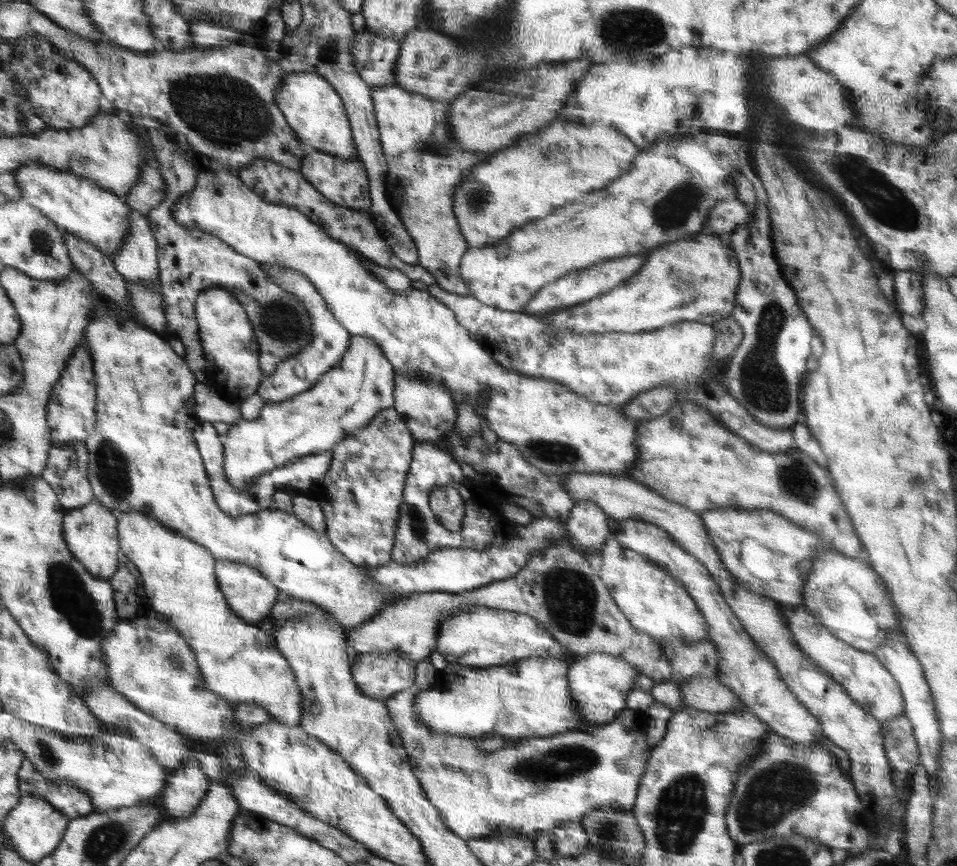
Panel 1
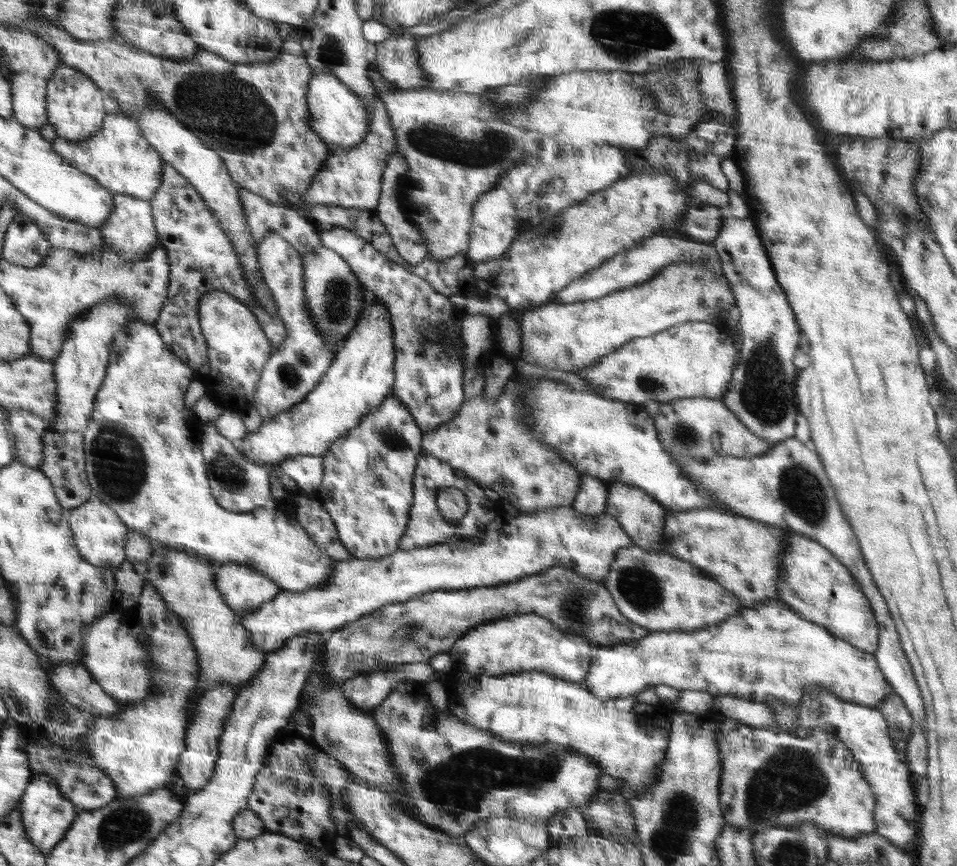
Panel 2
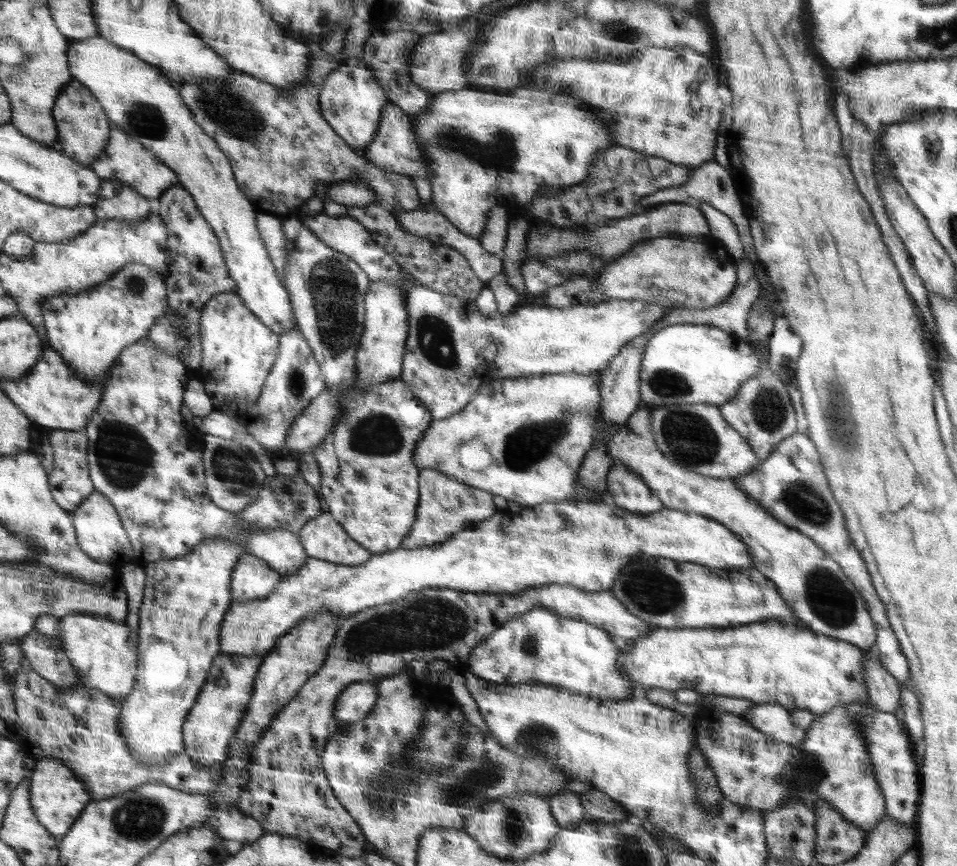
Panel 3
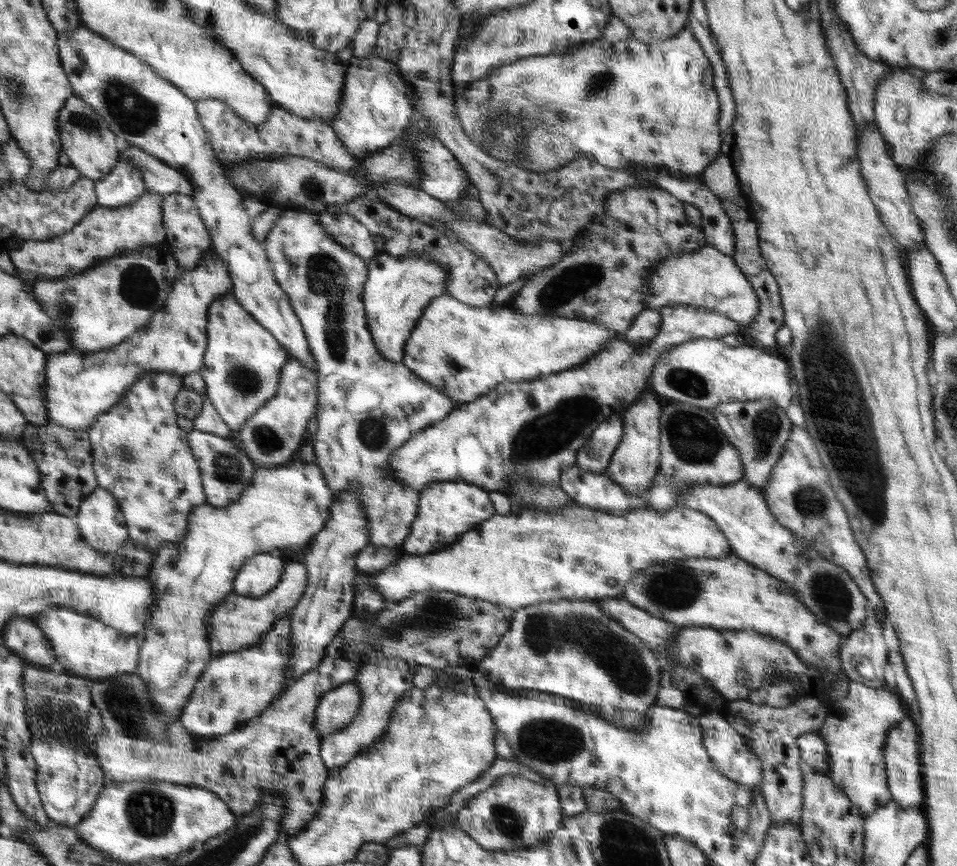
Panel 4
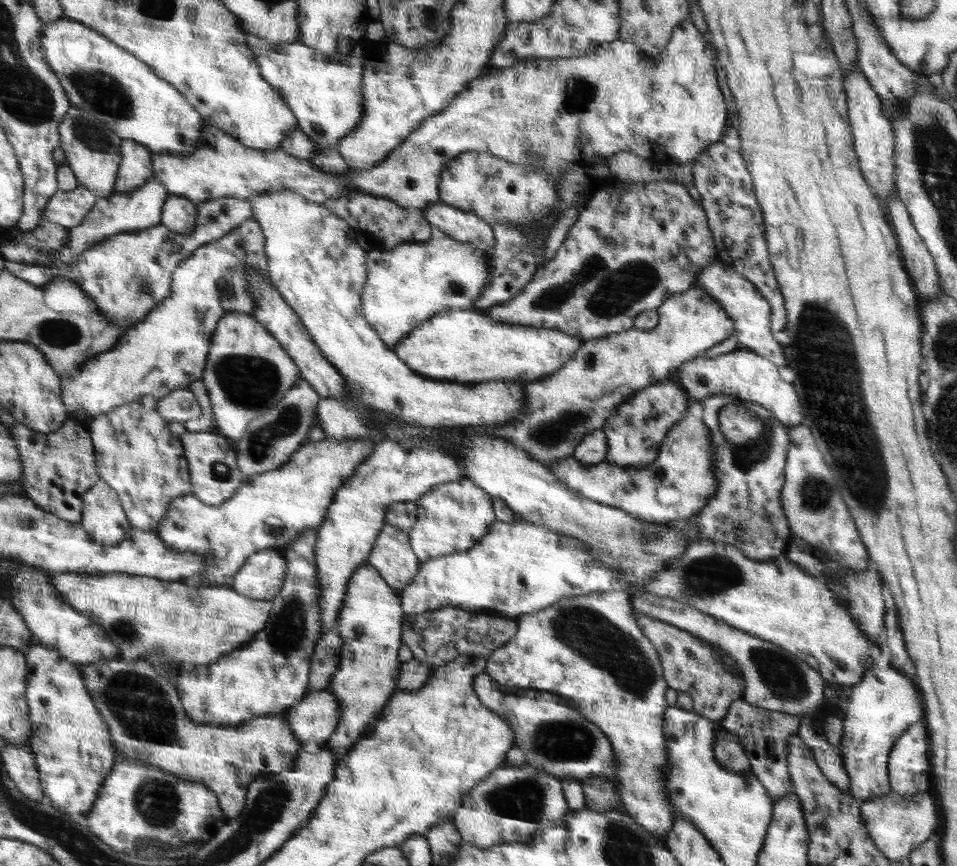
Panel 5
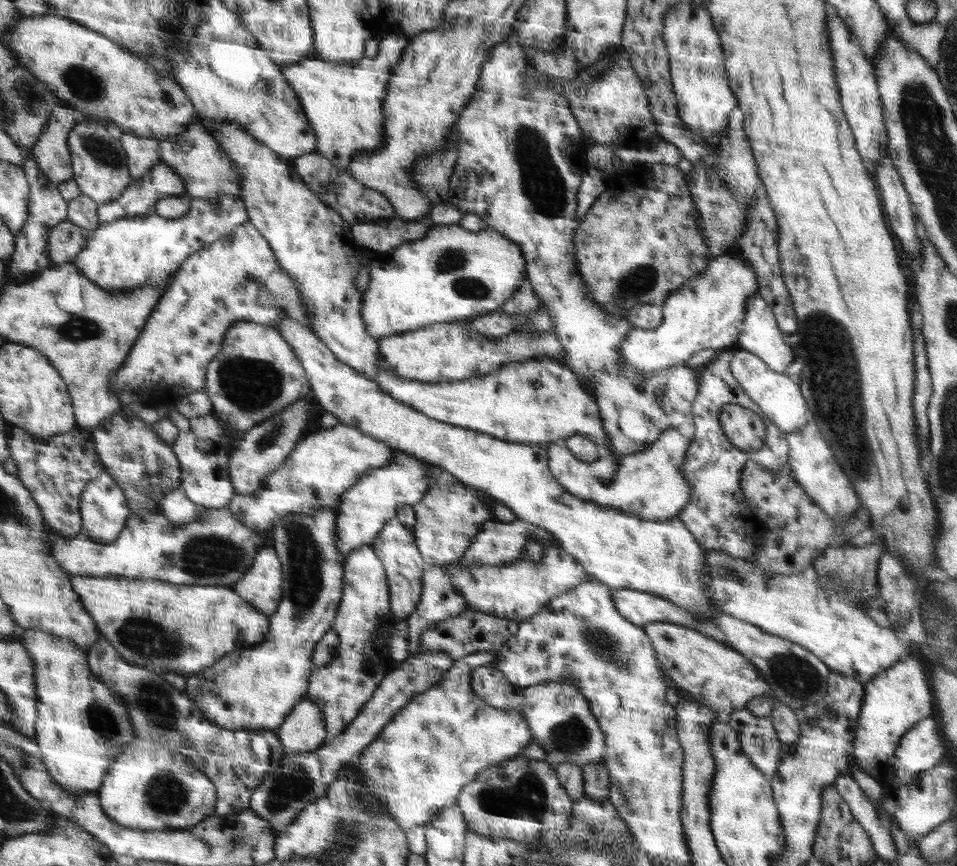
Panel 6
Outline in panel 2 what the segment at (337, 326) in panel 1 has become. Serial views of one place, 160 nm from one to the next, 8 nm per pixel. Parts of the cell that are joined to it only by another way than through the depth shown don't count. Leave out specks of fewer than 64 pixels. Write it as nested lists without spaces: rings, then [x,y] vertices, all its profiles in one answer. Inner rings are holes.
[[[270,231],[257,245],[257,261],[265,284],[277,302],[277,315],[283,320],[287,330],[285,342],[270,355],[257,384],[257,394],[252,405],[256,407],[264,422],[302,402],[329,370],[336,356],[319,328],[313,323],[309,308],[306,306],[306,288],[303,281],[306,268],[303,267],[302,256],[297,249],[288,240],[282,239],[278,233]]]

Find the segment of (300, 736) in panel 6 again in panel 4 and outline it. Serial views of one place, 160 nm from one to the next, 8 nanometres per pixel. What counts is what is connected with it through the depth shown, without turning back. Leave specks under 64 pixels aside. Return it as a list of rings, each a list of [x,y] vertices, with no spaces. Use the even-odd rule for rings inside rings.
[[[351,682],[330,690],[316,708],[315,729],[326,736],[348,727],[356,718],[362,700],[361,690]]]

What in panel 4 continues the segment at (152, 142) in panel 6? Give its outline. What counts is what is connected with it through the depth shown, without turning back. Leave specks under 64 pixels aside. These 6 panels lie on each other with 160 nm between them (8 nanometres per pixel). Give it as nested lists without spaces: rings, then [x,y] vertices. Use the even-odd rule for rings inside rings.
[[[119,161],[105,179],[96,182],[97,201],[102,207],[126,207],[146,194],[145,180],[134,165]]]

